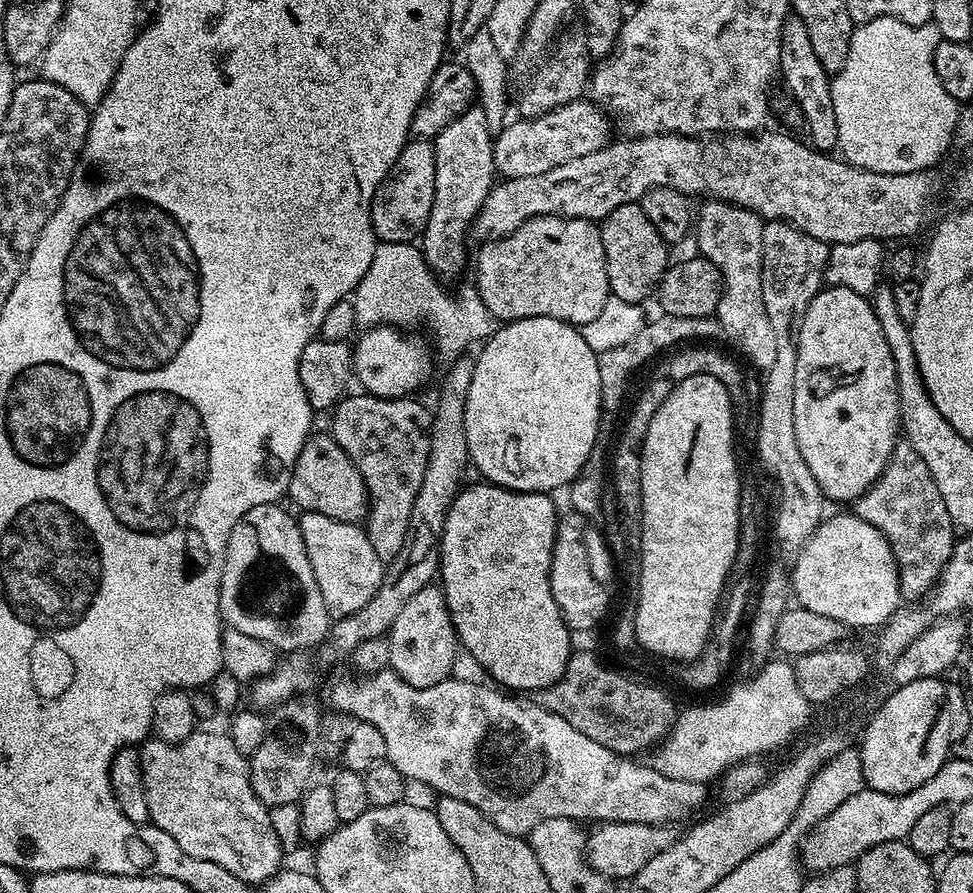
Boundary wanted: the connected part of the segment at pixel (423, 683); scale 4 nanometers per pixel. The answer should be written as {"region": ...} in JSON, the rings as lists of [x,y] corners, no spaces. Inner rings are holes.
{"region":[[[429,586],[418,590],[418,594],[414,594],[406,606],[402,606],[398,618],[394,618],[394,626],[388,631],[386,639],[390,646],[388,668],[397,672],[410,686],[425,688],[449,679],[456,664],[458,641],[452,629],[444,589]]]}

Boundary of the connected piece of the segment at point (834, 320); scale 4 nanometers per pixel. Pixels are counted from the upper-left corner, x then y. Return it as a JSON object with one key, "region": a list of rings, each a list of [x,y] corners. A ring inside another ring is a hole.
{"region":[[[825,287],[812,299],[802,318],[796,349],[794,434],[798,437],[798,450],[802,450],[814,482],[818,482],[829,501],[854,502],[880,477],[902,432],[894,359],[869,297],[854,294],[849,288]]]}

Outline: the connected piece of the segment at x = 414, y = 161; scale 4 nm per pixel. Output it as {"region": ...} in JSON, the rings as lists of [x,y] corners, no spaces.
{"region":[[[409,139],[386,178],[382,178],[372,199],[372,229],[379,243],[411,244],[423,233],[430,206],[434,206],[435,153],[432,140]]]}

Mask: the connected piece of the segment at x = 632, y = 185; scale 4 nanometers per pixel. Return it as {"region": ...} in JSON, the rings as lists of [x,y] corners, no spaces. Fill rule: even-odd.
{"region":[[[760,130],[757,131],[755,134],[724,134],[721,135],[719,138],[695,138],[693,136],[678,136],[675,134],[665,134],[663,136],[637,136],[635,138],[623,138],[624,140],[620,140],[617,142],[609,142],[606,147],[599,148],[598,150],[594,150],[594,154],[582,154],[582,158],[570,158],[570,162],[562,162],[562,166],[554,166],[550,170],[546,170],[546,174],[534,174],[530,178],[510,178],[509,180],[501,179],[499,182],[493,183],[491,190],[488,191],[488,197],[486,198],[486,202],[482,202],[482,210],[476,215],[476,219],[474,221],[474,236],[477,236],[477,241],[480,242],[487,242],[493,238],[499,238],[501,236],[508,236],[514,230],[518,230],[518,226],[522,226],[527,222],[527,220],[533,220],[535,216],[573,216],[574,218],[582,218],[583,220],[590,220],[593,222],[603,222],[609,214],[611,214],[614,210],[618,210],[618,206],[626,206],[627,204],[635,204],[637,203],[643,196],[647,194],[651,188],[666,188],[671,185],[673,188],[677,188],[679,192],[683,192],[685,196],[692,198],[696,196],[704,197],[704,198],[715,198],[717,200],[727,200],[733,204],[737,204],[739,208],[751,208],[753,212],[758,213],[765,221],[769,220],[784,220],[787,224],[793,224],[798,230],[802,230],[806,234],[810,234],[810,238],[818,238],[823,242],[823,244],[827,244],[829,246],[833,244],[849,244],[850,242],[858,242],[859,240],[878,240],[881,242],[889,242],[888,240],[896,240],[899,236],[912,236],[915,234],[916,231],[919,230],[920,227],[924,224],[924,215],[928,212],[928,207],[932,204],[932,184],[928,181],[929,173],[927,171],[922,172],[907,172],[906,174],[882,174],[881,172],[867,172],[865,168],[854,168],[851,164],[845,162],[843,159],[837,158],[835,155],[832,154],[825,154],[822,152],[816,151],[815,148],[809,146],[807,143],[799,144],[798,141],[795,140],[795,135],[789,134],[787,131],[779,130],[780,132],[768,132],[769,130]]]}

